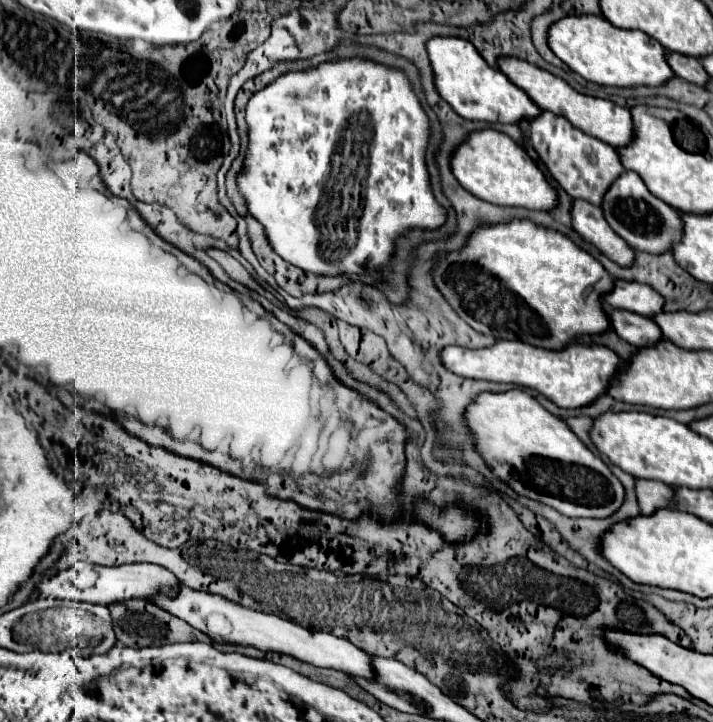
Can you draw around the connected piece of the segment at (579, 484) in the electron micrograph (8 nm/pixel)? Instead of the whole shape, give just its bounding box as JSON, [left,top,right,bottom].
[464,389,624,517]

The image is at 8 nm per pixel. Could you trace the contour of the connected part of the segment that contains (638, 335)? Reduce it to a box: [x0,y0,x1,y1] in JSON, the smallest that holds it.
[608,309,662,347]

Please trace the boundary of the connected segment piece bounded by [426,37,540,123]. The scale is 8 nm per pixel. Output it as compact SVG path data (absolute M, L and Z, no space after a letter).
M432 37L426 43L428 59L434 71L434 87L438 95L464 119L488 123L518 123L520 119L534 119L540 109L522 95L510 79L490 67L476 51L476 47L460 37Z

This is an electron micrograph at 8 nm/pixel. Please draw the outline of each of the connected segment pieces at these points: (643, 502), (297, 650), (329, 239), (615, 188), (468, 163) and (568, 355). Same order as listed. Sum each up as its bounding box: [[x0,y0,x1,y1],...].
[[634,479,672,515],[152,585,376,679],[238,59,446,275],[602,171,682,253],[450,129,556,211],[440,341,624,407]]

